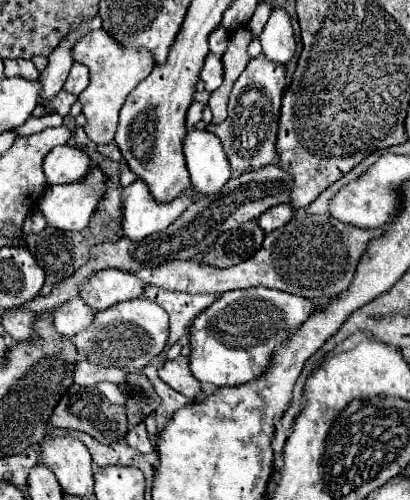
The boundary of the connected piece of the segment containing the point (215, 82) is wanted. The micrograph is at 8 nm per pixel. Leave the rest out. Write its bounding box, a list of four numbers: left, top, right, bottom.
[200,53,222,91]

